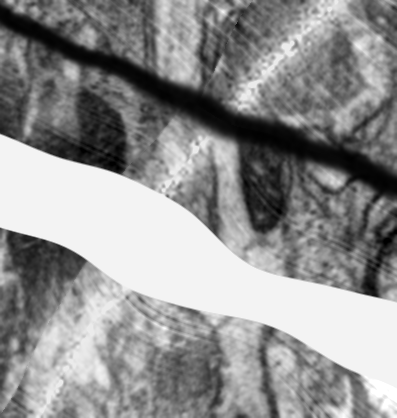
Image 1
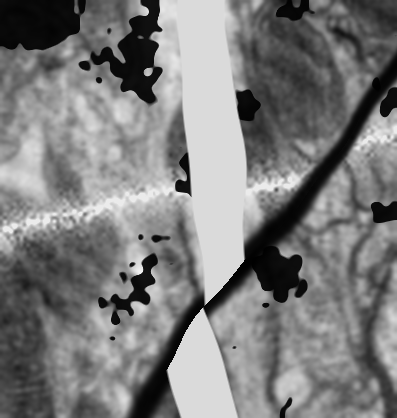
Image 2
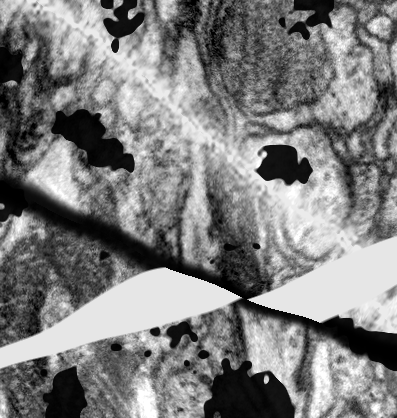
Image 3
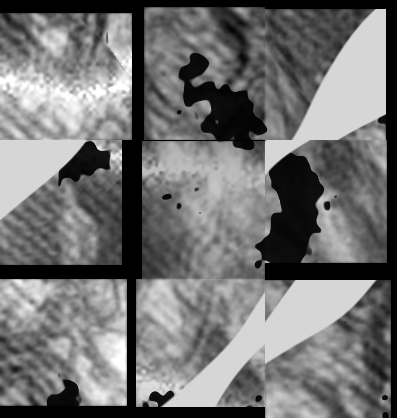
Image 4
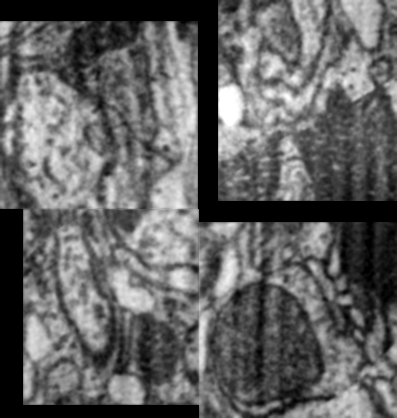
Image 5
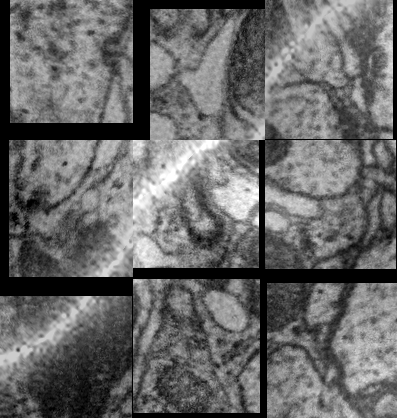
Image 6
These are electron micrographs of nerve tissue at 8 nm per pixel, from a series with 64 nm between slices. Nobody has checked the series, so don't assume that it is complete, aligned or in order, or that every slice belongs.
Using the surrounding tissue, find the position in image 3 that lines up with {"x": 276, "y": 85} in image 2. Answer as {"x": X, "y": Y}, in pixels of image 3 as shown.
{"x": 246, "y": 70}

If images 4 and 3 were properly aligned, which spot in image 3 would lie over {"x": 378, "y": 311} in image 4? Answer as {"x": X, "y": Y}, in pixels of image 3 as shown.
{"x": 388, "y": 24}

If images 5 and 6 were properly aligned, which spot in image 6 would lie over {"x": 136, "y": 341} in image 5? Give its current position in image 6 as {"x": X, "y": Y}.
{"x": 254, "y": 260}

